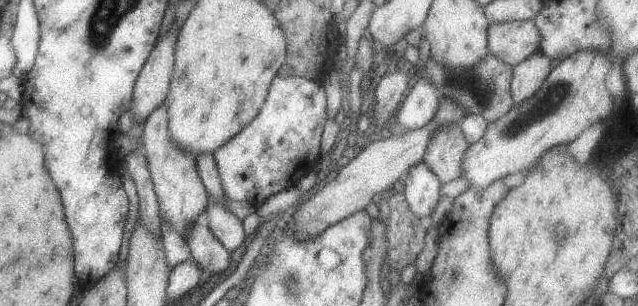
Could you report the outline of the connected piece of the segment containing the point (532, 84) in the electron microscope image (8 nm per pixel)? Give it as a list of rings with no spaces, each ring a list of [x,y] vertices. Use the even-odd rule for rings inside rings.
[[[542,51],[534,52],[532,56],[517,63],[513,67],[513,79],[511,82],[511,94],[513,105],[528,99],[543,81],[546,81],[551,72],[551,59]]]

